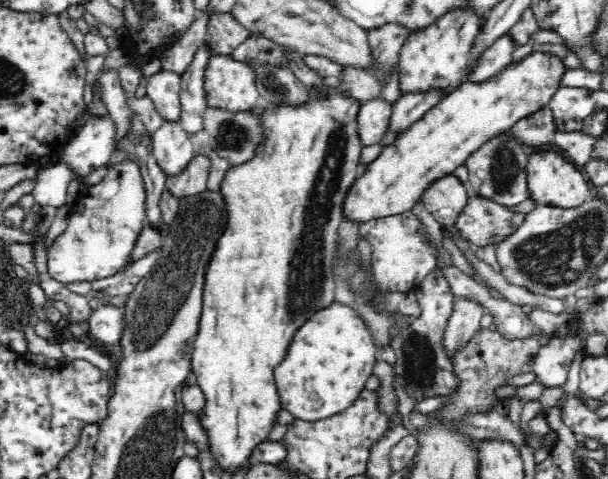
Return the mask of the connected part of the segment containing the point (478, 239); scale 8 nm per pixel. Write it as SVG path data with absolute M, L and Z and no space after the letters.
M467 187L467 204L453 225L475 249L495 249L514 233L514 210Z

